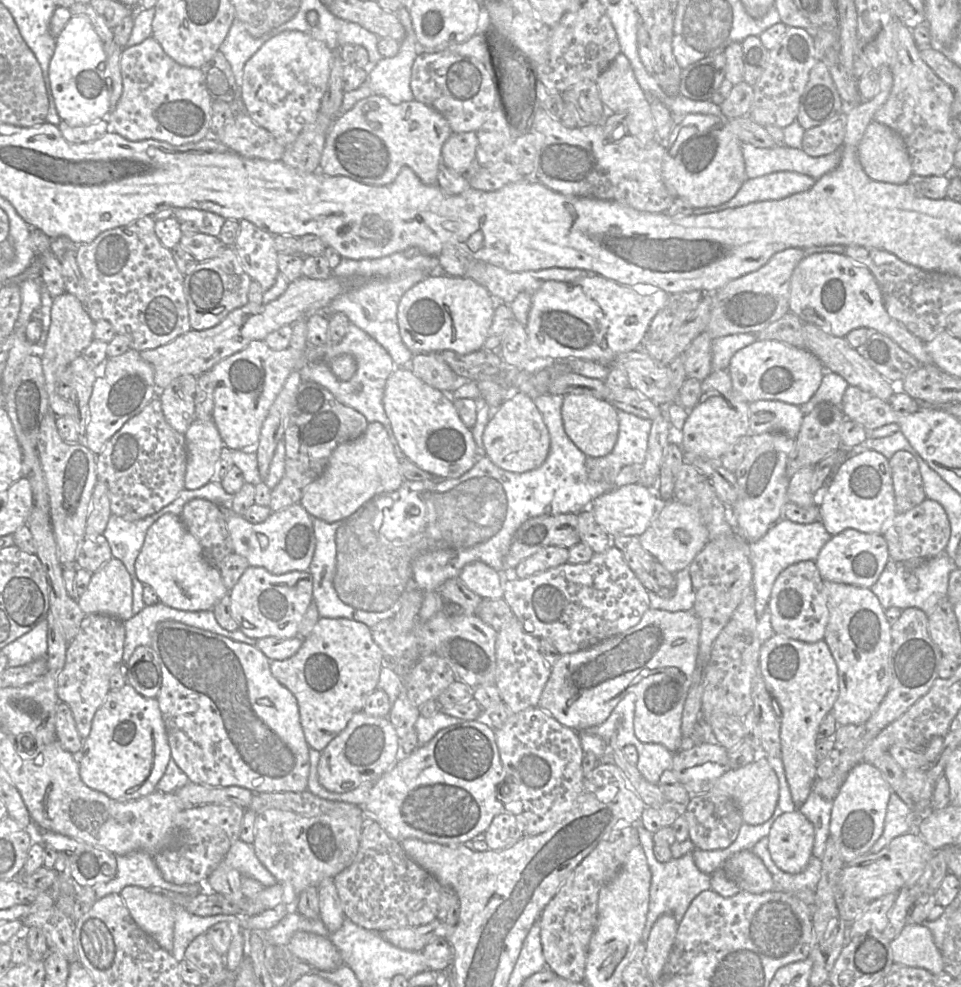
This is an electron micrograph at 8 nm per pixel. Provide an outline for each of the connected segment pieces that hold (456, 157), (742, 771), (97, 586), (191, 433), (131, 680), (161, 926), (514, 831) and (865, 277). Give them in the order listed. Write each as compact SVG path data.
M475 132L453 133L442 147L442 163L458 174L465 174L475 159L477 144Z
M760 754L750 764L729 769L717 780L712 790L716 794L726 794L737 804L744 823L760 825L768 821L776 808L779 798L779 781L769 765L765 754Z
M112 557L99 570L92 573L89 585L79 596L77 604L85 614L105 614L126 621L134 615L132 587L131 576L122 561Z
M195 420L184 435L187 449L185 489L198 489L212 481L225 446L213 420Z
M138 646L126 666L126 684L145 698L156 698L162 682L161 668L151 646Z
M125 886L119 894L137 925L163 949L171 952L174 934L174 904L163 893L139 886Z
M502 811L494 817L484 833L484 841L490 850L511 847L524 836L522 821L509 812Z
M817 253L806 256L798 264L790 282L789 312L796 314L803 323L813 323L836 337L845 337L859 327L876 330L894 340L921 365L932 364L925 342L887 313L871 271L844 254Z

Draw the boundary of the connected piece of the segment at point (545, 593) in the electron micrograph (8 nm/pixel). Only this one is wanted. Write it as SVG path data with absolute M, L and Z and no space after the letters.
M613 545L604 552L595 553L586 563L566 562L524 579L515 578L510 573L503 574L505 577L503 599L510 606L525 632L539 639L547 639L561 655L587 649L625 632L637 625L651 608L649 592L626 563L622 552Z

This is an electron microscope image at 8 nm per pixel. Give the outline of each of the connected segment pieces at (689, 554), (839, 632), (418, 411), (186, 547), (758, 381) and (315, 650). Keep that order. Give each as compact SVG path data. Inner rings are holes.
M676 499L665 505L646 531L639 536L642 547L669 572L676 574L689 568L695 557L709 541L709 533L700 512Z
M826 580L823 585L830 614L824 641L836 662L839 679L839 694L830 713L838 726L865 724L891 686L891 625L870 589Z
M396 367L386 381L383 406L406 458L436 478L456 479L477 460L472 432L462 422L451 399L416 377L410 368Z
M170 513L162 515L148 528L143 546L135 561L135 573L138 580L155 590L162 603L180 610L212 610L219 600L229 594L229 589L224 585L218 568L206 560L198 540L188 531L181 516Z
M760 339L738 350L727 370L734 391L745 401L779 400L794 405L802 405L813 396L825 373L821 361L809 350L777 340Z
M319 618L300 649L286 660L270 660L272 675L296 698L300 723L309 748L321 752L347 726L352 716L363 709L368 695L378 689L379 676L385 665L381 648L365 624L343 618Z

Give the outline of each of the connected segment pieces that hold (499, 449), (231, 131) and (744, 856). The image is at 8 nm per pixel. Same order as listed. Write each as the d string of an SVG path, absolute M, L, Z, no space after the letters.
M518 392L510 393L491 418L483 433L484 455L497 467L512 473L525 473L540 467L548 457L550 435L533 399Z
M247 113L236 114L232 122L210 136L247 158L280 161L286 149L286 146L278 143L269 131L258 126Z
M742 850L730 856L722 870L736 882L740 891L754 894L777 891L771 873L752 850Z

